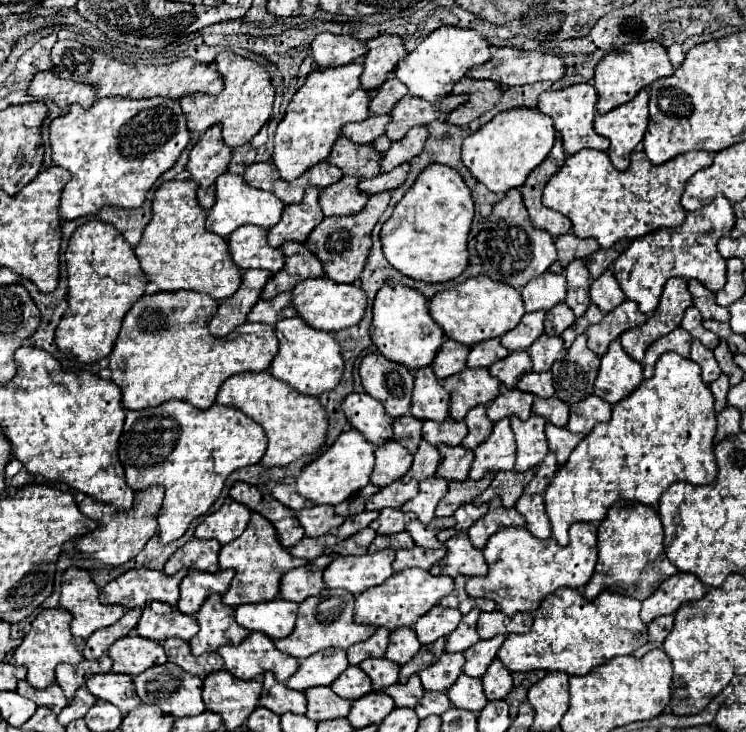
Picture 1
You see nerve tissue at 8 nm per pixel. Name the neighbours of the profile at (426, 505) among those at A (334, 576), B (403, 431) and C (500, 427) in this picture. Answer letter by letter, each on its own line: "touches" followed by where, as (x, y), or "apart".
A: apart
B: apart
C: apart

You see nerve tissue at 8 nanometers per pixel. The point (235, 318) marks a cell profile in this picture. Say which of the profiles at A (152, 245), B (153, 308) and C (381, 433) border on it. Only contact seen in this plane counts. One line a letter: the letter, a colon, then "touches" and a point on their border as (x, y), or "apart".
A: touches (235, 290)
B: touches (209, 330)
C: apart

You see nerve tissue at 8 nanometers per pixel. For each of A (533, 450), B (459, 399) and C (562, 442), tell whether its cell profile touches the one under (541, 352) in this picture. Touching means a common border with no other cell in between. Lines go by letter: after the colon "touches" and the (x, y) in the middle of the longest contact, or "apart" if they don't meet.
A: apart
B: apart
C: apart

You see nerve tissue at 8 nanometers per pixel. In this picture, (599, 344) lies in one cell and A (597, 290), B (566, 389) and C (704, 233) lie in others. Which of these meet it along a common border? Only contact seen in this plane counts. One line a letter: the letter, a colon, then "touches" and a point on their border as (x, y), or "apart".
A: touches (615, 306)
B: touches (589, 347)
C: touches (637, 306)

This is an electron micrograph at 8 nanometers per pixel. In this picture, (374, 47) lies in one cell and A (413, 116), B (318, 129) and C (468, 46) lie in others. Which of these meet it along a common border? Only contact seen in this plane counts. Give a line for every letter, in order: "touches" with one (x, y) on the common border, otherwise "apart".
A: apart
B: touches (359, 78)
C: touches (397, 63)

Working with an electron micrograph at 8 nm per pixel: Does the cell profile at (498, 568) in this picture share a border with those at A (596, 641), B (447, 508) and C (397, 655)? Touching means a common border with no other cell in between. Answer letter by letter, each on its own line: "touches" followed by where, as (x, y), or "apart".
A: touches (552, 593)
B: apart
C: apart

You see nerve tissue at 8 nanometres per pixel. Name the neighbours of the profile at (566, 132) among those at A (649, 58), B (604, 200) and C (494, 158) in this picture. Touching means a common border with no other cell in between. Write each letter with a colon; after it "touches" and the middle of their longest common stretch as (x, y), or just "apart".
A: touches (597, 96)
B: touches (588, 148)
C: touches (551, 119)

